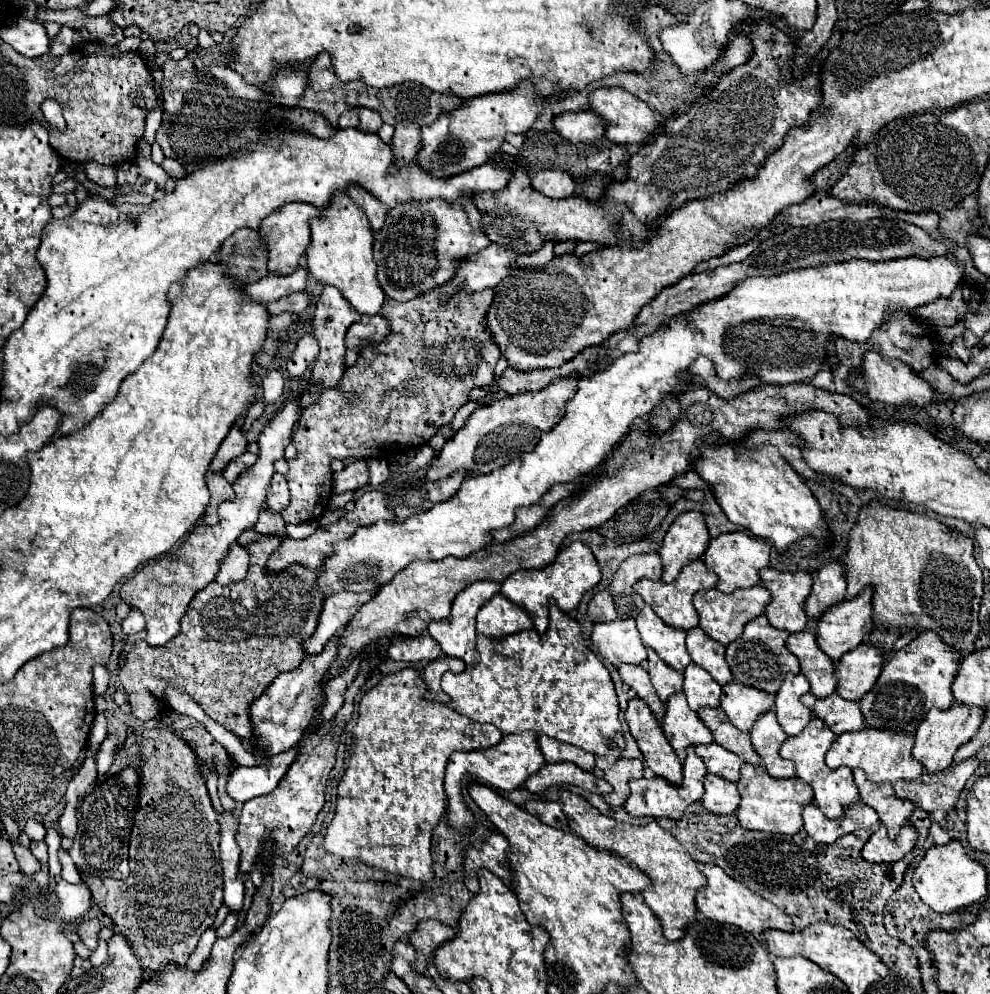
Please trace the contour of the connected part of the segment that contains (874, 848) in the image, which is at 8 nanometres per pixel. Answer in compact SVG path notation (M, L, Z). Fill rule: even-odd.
M879 826L879 830L873 832L873 836L867 840L867 844L861 850L861 856L867 862L879 862L879 864L891 864L901 860L905 854L913 850L917 842L917 832L913 826L903 826L899 836L895 840L887 838L885 826Z

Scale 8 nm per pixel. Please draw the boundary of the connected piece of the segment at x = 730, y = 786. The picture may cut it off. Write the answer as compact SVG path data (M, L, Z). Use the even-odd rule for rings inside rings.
M707 774L705 780L705 794L701 798L701 804L713 812L713 814L733 814L739 806L739 792L737 786L729 780L723 780L719 776Z

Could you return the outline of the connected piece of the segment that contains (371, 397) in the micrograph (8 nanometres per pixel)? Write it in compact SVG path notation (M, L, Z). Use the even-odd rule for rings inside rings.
M433 288L409 302L387 300L381 316L389 322L391 334L379 344L369 344L361 350L355 366L347 368L339 390L325 390L317 404L301 412L299 426L293 432L297 456L287 460L291 504L281 512L289 524L319 520L327 510L331 498L331 460L343 458L391 458L405 450L421 448L429 442L435 430L449 424L455 412L469 400L473 388L483 388L493 382L493 368L501 358L501 350L487 328L487 312L493 302L493 290L483 292L457 292L445 304L439 298L439 288Z

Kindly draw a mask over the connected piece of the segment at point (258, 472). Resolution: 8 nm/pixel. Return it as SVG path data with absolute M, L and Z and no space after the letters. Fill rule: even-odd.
M291 400L285 404L285 408L263 428L263 432L259 434L259 458L257 464L245 472L245 476L241 476L241 480L233 482L233 488L237 492L237 500L233 502L223 502L219 506L219 522L215 526L207 526L207 524L199 524L191 530L189 536L183 538L183 542L179 542L171 554L165 554L157 560L149 560L145 566L141 566L123 586L121 586L121 598L139 608L147 620L147 638L145 642L149 646L163 646L167 644L171 638L177 636L177 632L181 630L181 618L185 616L189 602L193 600L193 596L203 590L209 582L215 580L221 562L225 560L225 556L229 554L229 546L237 540L237 536L241 532L245 532L247 528L253 528L257 522L257 516L263 508L265 502L265 494L267 494L267 486L269 480L273 476L273 462L283 458L283 450L285 446L291 442L291 432L293 426L297 422L299 416L299 400Z

